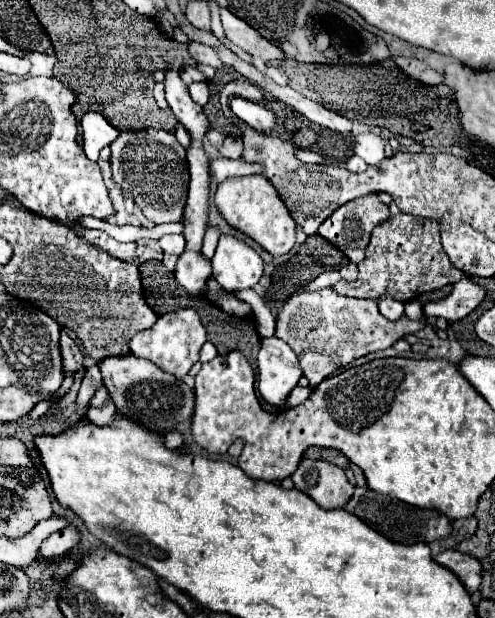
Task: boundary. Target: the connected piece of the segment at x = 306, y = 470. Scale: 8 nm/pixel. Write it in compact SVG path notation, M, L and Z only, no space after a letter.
M304 458L292 474L292 482L326 510L344 508L354 494L354 486L348 482L344 470L324 460Z

